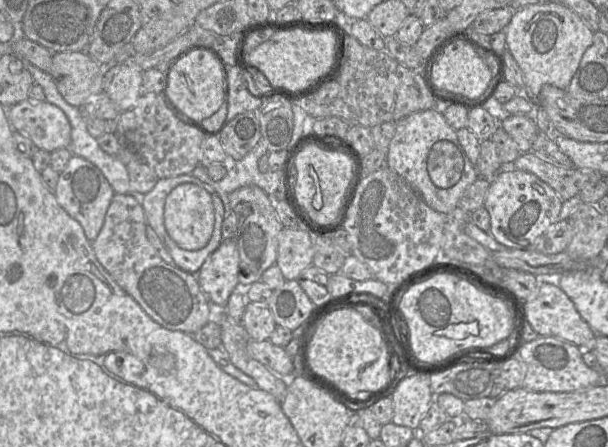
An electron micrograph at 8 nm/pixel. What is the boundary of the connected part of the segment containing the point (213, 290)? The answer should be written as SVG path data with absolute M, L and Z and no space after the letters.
M223 239L196 274L202 291L217 310L224 310L238 286L239 251L234 239Z

